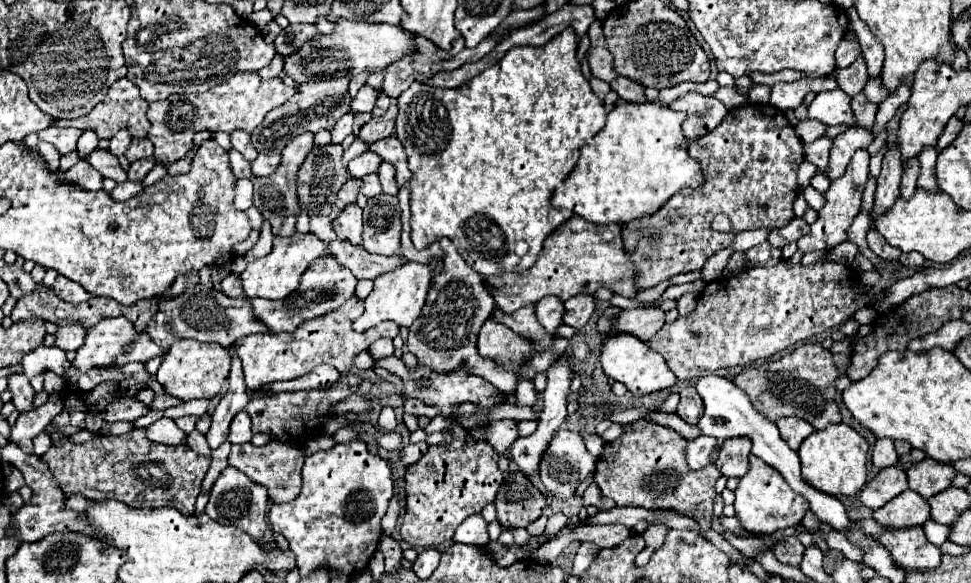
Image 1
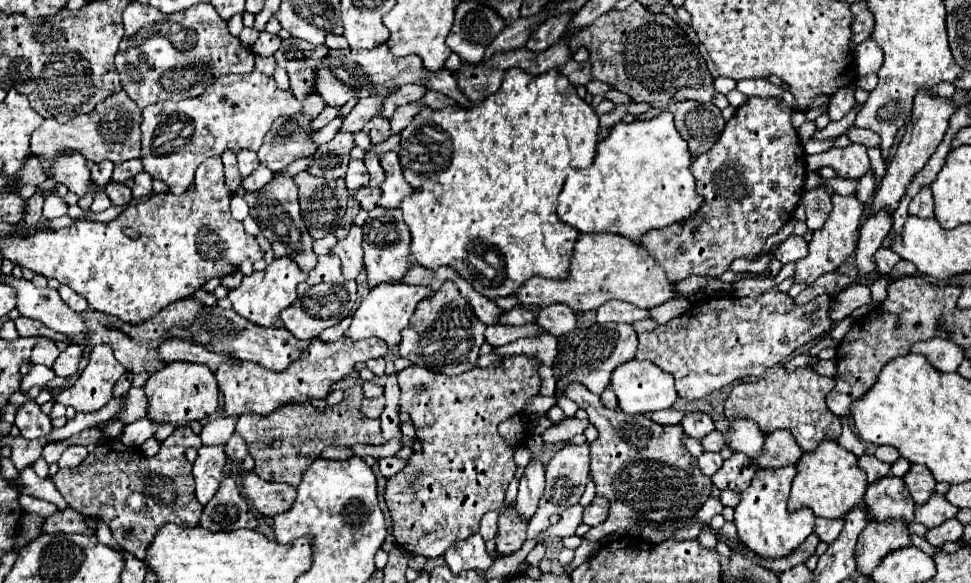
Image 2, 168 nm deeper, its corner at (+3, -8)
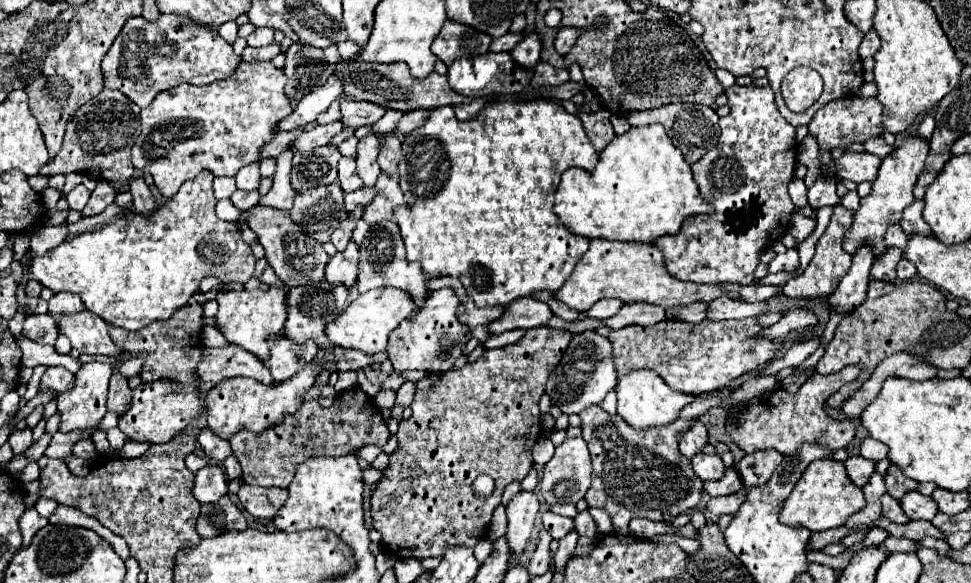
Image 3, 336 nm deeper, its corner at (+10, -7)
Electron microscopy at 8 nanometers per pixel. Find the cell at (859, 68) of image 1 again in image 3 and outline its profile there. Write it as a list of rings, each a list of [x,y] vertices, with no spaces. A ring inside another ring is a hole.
[[[861,98],[861,106],[856,103],[860,99],[840,99],[840,101],[832,101],[826,103],[820,111],[816,111],[816,115],[812,117],[808,131],[812,135],[816,135],[818,145],[826,147],[826,149],[834,149],[834,147],[848,147],[850,143],[862,143],[872,135],[882,135],[882,104],[875,98]]]

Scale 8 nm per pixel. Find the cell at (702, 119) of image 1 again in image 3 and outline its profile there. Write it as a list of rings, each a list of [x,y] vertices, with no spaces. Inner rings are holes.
[[[672,103],[672,105],[662,105],[658,109],[650,111],[630,111],[626,113],[626,119],[630,125],[640,127],[648,123],[662,123],[668,137],[672,139],[674,147],[678,147],[688,163],[696,163],[700,157],[704,157],[718,141],[720,135],[720,125],[718,125],[718,115],[712,107],[706,105],[688,105],[688,103]]]

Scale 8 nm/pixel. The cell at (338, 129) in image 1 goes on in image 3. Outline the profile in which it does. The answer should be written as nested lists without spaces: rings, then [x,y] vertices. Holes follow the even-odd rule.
[[[324,145],[320,149],[314,149],[310,155],[296,153],[292,159],[292,187],[300,191],[334,183],[338,179],[340,157],[342,155],[336,145]]]

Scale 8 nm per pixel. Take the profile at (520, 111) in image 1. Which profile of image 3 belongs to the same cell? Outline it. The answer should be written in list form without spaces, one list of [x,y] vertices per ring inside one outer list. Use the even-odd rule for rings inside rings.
[[[538,97],[538,99],[532,99],[532,101],[530,99],[514,99],[514,101],[498,101],[496,99],[496,101],[488,103],[470,121],[458,121],[452,107],[432,109],[428,119],[424,121],[424,125],[414,129],[412,133],[404,135],[404,139],[402,139],[402,161],[398,165],[398,179],[400,179],[400,189],[406,197],[406,205],[396,207],[392,219],[400,227],[400,233],[402,233],[404,245],[406,245],[406,253],[408,253],[406,255],[408,261],[420,263],[422,271],[428,277],[438,277],[438,275],[458,277],[460,283],[466,287],[468,295],[474,299],[476,307],[508,305],[510,301],[524,297],[524,295],[530,295],[534,291],[556,291],[556,289],[560,289],[564,285],[564,281],[570,277],[570,273],[574,271],[580,257],[588,251],[588,239],[576,237],[574,233],[570,233],[560,223],[560,219],[556,217],[552,203],[556,203],[556,191],[558,191],[560,175],[568,167],[580,167],[580,169],[592,171],[596,167],[596,163],[598,163],[598,153],[590,145],[590,139],[588,139],[588,135],[582,127],[580,117],[566,113],[566,109],[556,99],[548,99],[548,97]]]

